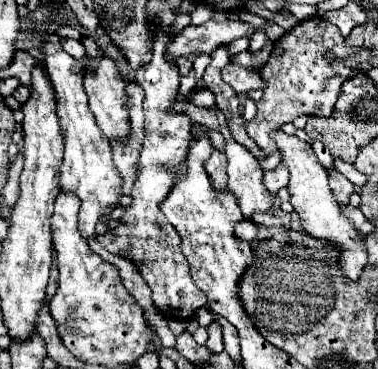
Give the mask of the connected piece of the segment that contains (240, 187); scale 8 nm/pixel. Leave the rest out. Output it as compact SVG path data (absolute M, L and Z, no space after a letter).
M217 109L217 119L221 125L221 135L225 137L225 155L229 161L229 181L227 187L239 197L241 211L245 219L251 219L255 211L269 211L273 205L271 193L263 185L263 171L257 159L249 153L247 147L237 143L227 127L227 119L221 109Z

